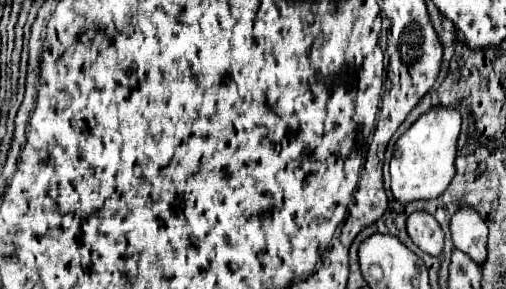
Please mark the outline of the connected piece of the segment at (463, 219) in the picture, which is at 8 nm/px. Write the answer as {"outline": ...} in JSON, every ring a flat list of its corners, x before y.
{"outline":[[458,210,450,222,450,232,456,250,468,254,476,264,482,264,486,260,488,228,474,210]]}

